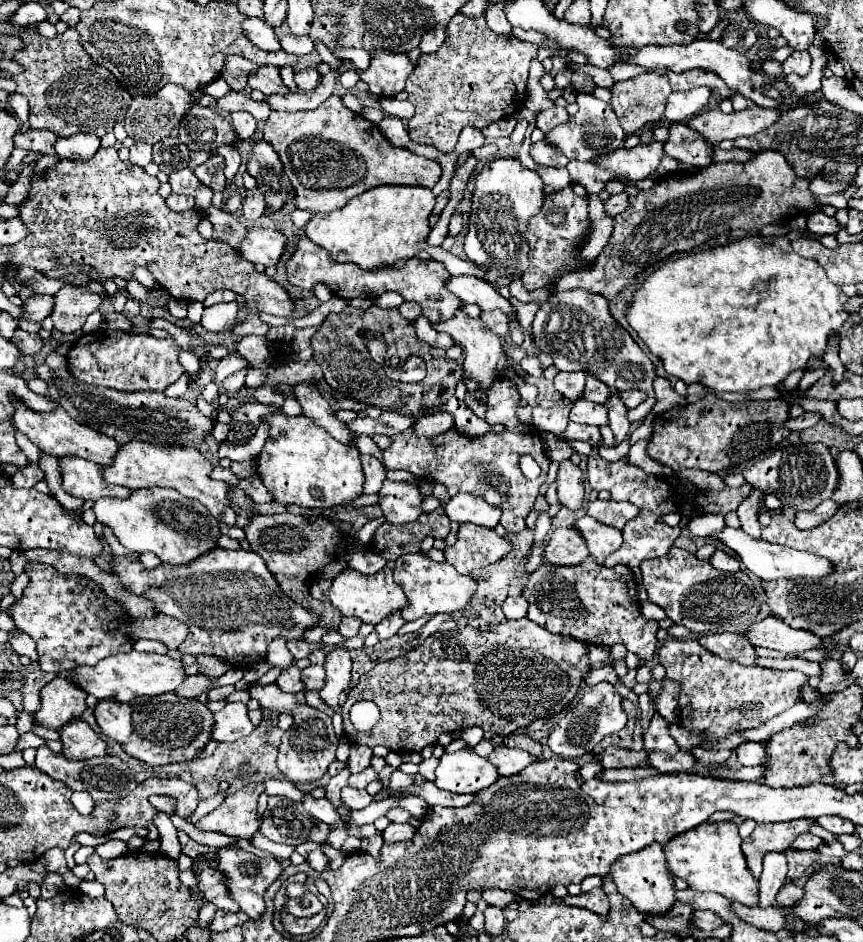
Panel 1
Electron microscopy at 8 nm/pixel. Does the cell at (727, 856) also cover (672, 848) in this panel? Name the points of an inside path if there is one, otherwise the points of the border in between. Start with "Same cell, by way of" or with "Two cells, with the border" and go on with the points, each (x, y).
Same cell, by way of (707, 850)

